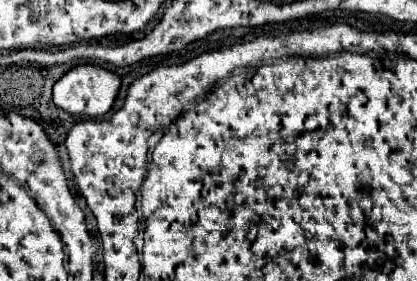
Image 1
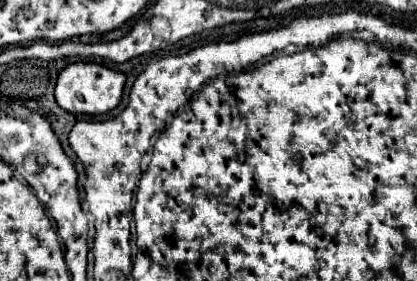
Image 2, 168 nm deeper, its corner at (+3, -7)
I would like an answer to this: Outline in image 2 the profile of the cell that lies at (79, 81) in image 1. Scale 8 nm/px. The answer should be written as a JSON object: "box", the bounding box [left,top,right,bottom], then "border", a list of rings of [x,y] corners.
{"box":[56,61,126,115],"border":[[[92,61],[70,63],[58,75],[56,101],[58,101],[58,105],[62,109],[66,109],[70,113],[102,115],[102,113],[108,113],[110,109],[114,109],[120,103],[124,83],[126,83],[126,75],[120,73],[120,71],[114,71],[114,69],[106,67],[106,65],[92,63]]]}

